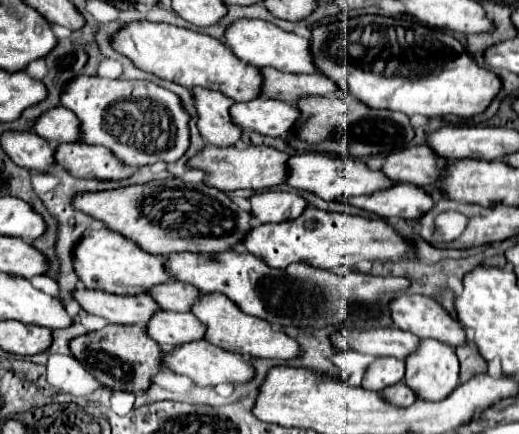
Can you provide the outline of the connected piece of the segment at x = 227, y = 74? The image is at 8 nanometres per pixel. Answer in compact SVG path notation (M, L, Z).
M135 20L111 34L111 46L119 54L127 56L137 68L185 88L203 86L209 90L217 90L235 102L253 100L261 92L259 68L241 62L223 42L207 34L163 22Z

